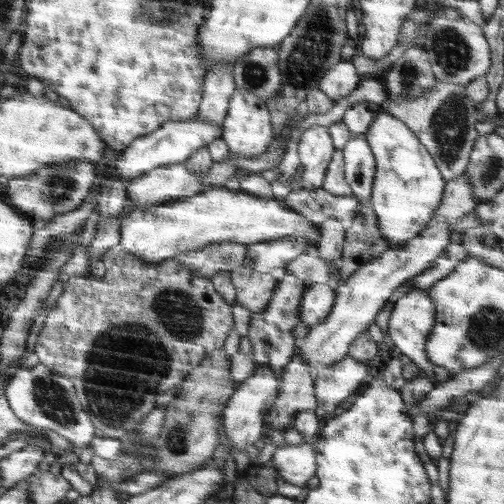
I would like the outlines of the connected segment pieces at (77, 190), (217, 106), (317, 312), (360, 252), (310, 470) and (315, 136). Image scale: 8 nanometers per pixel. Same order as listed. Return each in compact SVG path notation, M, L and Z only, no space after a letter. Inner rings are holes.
M81 158L76 163L64 163L64 166L50 166L42 168L42 172L34 172L34 176L26 178L12 178L8 182L8 202L12 202L16 208L39 220L40 224L46 224L56 215L65 215L84 204L88 194L91 194L94 180L96 180L96 166L89 160Z
M224 63L214 65L206 75L204 95L197 115L202 120L212 122L214 126L222 128L222 123L228 113L230 97L237 89L233 77L233 66Z
M313 283L301 298L301 321L313 327L320 324L332 310L335 289L324 283Z
M361 199L357 215L347 221L347 224L343 256L339 263L340 285L348 280L359 266L388 251L388 242L382 238L376 213L368 201Z
M313 444L286 445L275 450L271 460L286 482L306 489L306 482L316 475L317 453Z
M313 126L308 128L299 139L301 186L308 190L321 188L336 148L333 138L330 137L329 128Z

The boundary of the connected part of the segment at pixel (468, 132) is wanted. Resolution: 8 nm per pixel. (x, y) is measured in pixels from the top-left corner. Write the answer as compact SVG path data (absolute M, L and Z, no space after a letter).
M435 79L435 85L425 90L414 101L396 103L386 98L381 110L391 114L412 130L418 140L432 154L442 179L446 183L464 174L469 168L469 156L480 138L475 125L478 122L477 106L474 100L465 95L463 84L450 84Z

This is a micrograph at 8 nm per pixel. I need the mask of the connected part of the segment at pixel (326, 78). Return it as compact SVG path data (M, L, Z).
M341 60L326 71L318 83L317 87L335 103L348 96L362 80L351 62L352 60Z

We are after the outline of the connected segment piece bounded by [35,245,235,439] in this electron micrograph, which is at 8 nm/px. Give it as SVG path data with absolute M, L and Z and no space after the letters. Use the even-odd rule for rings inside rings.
M115 245L106 252L102 260L107 268L104 277L100 279L86 278L85 274L70 277L63 282L62 294L58 296L56 306L47 310L48 315L44 327L39 332L36 340L35 354L38 355L40 364L43 364L55 373L67 376L71 380L70 382L74 386L84 412L88 414L95 428L102 430L104 437L120 439L131 428L134 428L135 425L144 420L149 412L155 409L156 395L163 394L177 387L183 382L185 376L206 358L207 354L223 348L224 340L226 340L228 332L233 329L235 320L233 319L233 305L226 302L221 293L215 288L213 281L206 277L198 276L176 258L166 259L162 263L146 263L140 257L136 257L133 253L128 253L119 245Z

